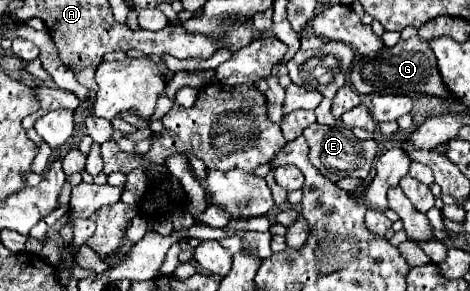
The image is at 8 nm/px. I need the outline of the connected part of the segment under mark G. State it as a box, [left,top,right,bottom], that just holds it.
[349,36,451,98]

